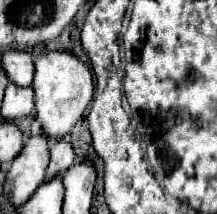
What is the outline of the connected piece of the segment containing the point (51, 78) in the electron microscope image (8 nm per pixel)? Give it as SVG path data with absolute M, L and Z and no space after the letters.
M49 52L41 54L35 60L35 118L41 126L41 132L49 138L49 142L63 140L77 120L83 116L87 104L91 102L93 82L89 68L69 52Z

